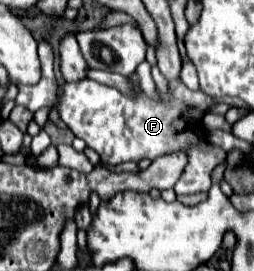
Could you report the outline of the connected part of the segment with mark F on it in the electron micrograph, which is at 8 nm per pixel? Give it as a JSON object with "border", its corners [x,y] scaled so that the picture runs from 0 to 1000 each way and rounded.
{"border":[[[157,155],[150,214],[165,229],[165,288],[134,317],[71,310],[63,384],[102,391],[130,417],[157,406],[165,391],[197,391],[197,399],[220,391],[228,428],[299,494],[299,509],[323,509],[346,546],[386,561],[402,598],[441,613],[504,598],[504,590],[520,598],[543,598],[559,583],[606,590],[646,568],[732,561],[740,605],[709,664],[693,672],[685,708],[772,716],[772,708],[827,701],[835,627],[890,590],[890,561],[811,509],[795,443],[764,443],[748,406],[795,406],[811,421],[850,384],[843,362],[795,339],[764,339],[732,325],[717,295],[701,295],[701,303],[661,303],[661,339],[654,347],[614,339],[622,369],[598,369],[551,332],[543,273],[512,280],[512,310],[528,317],[528,354],[480,347],[465,325],[409,317],[339,288],[315,303],[228,317],[228,295],[205,258],[213,199],[189,155]]]}

